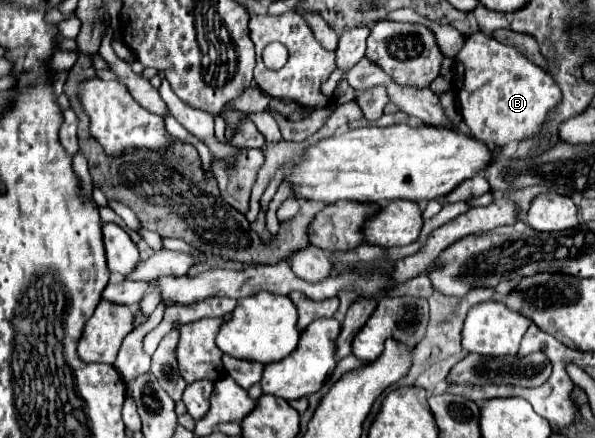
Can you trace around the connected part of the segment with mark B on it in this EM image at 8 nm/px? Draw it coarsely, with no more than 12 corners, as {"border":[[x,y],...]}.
{"border":[[472,33],[454,65],[470,133],[526,141],[562,103],[550,73]]}

